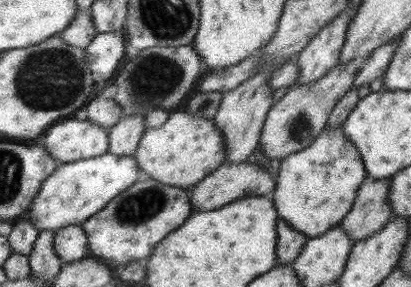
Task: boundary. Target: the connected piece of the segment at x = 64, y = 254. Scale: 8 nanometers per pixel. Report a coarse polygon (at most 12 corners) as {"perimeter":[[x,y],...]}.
{"perimeter":[[82,225],[54,233],[56,255],[66,264],[88,255]]}

